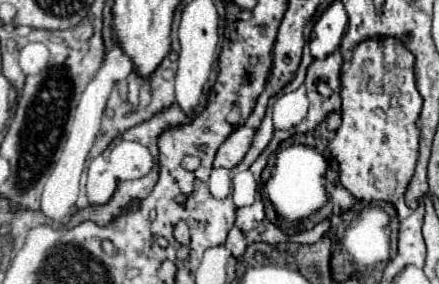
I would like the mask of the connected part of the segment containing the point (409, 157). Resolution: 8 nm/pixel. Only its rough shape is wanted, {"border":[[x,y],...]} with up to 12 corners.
{"border":[[392,37],[344,67],[328,145],[340,183],[394,205],[418,161],[414,55]]}

